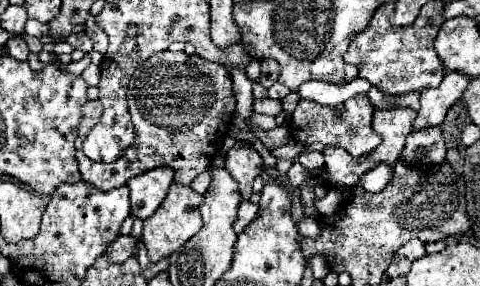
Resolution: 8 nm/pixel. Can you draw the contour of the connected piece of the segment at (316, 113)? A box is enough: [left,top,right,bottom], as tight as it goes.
[290,95,382,157]

